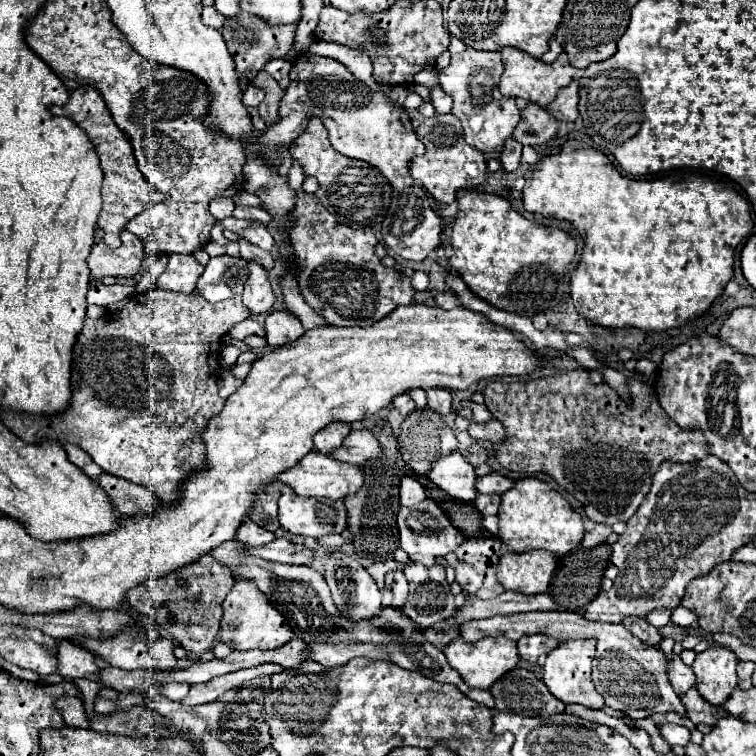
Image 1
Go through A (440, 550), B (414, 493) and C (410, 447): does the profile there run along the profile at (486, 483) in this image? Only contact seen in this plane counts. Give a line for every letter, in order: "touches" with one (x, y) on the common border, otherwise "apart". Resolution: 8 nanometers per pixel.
A: apart
B: apart
C: apart

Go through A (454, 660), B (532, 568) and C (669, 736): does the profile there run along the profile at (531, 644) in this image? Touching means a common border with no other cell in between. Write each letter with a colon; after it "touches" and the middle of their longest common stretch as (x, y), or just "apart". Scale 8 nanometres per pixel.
A: touches (517, 649)
B: apart
C: apart

